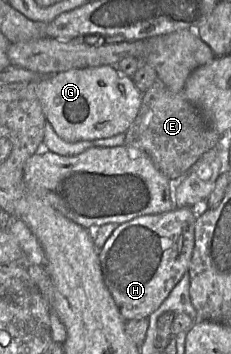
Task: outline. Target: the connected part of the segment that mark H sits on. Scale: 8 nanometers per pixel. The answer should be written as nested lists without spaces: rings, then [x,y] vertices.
[[[206,199],[205,203],[197,203],[192,207],[136,217],[118,224],[103,247],[99,249],[98,257],[104,283],[126,321],[148,317],[159,308],[175,285],[188,272],[195,246],[195,223],[198,216],[207,209]]]

